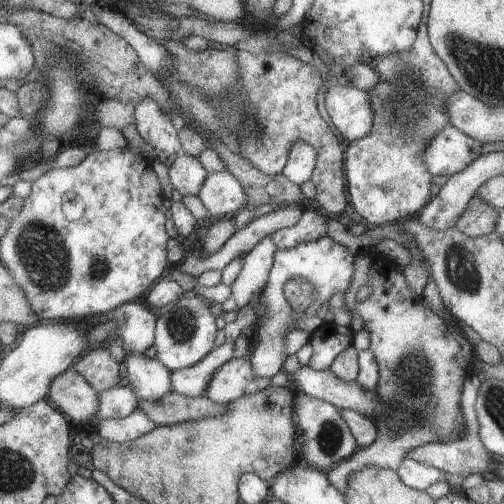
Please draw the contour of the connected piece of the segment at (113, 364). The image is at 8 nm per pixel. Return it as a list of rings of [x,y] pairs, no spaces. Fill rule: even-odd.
[[[103,344],[77,359],[72,368],[102,392],[124,384],[120,378],[120,363],[114,359],[108,345]]]

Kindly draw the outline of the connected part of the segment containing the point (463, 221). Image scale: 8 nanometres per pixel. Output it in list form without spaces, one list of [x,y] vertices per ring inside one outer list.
[[[477,195],[467,204],[465,211],[455,224],[459,231],[469,237],[481,237],[494,234],[500,210],[487,205]]]

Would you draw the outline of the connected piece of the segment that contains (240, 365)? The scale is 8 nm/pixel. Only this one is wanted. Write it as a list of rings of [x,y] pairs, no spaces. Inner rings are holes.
[[[242,356],[224,363],[208,383],[204,395],[212,402],[227,405],[244,395],[246,385],[255,377],[255,369],[247,357]]]

